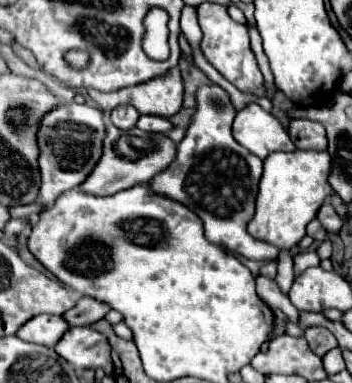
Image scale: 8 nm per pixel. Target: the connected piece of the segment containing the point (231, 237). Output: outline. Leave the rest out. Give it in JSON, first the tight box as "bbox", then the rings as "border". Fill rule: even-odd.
{"bbox":[150,84,278,262],"border":[[[216,84],[200,86],[196,90],[196,112],[190,118],[184,140],[176,146],[176,158],[168,170],[162,170],[152,178],[150,188],[156,190],[156,194],[174,198],[194,210],[202,218],[206,238],[210,242],[222,244],[248,260],[270,262],[278,258],[278,250],[262,240],[252,238],[246,232],[248,218],[254,216],[258,182],[262,176],[262,160],[244,150],[232,138],[234,116],[236,110],[226,90]],[[214,100],[220,100],[222,108],[216,108]]]}

